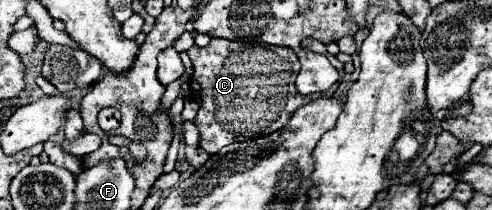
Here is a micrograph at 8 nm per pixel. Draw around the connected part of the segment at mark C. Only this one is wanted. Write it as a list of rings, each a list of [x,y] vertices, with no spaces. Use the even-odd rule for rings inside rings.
[[[212,38],[206,48],[190,48],[188,56],[194,64],[194,74],[190,78],[192,96],[198,100],[200,110],[194,118],[194,124],[200,132],[200,146],[216,154],[220,148],[242,142],[248,136],[258,138],[266,136],[276,130],[276,104],[278,98],[288,98],[290,92],[296,92],[294,80],[298,76],[298,56],[292,48],[284,46],[266,46],[266,44],[248,44],[248,42],[234,42],[224,38]]]

